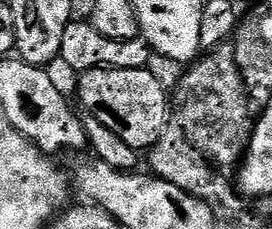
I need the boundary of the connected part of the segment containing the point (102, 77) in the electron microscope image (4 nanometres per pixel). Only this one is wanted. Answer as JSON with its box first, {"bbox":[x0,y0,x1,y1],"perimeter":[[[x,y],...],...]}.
{"bbox":[77,68,171,151],"perimeter":[[[152,68],[144,69],[92,69],[80,74],[77,97],[85,107],[88,116],[99,119],[103,127],[111,127],[123,143],[131,143],[138,151],[148,151],[167,128],[171,117],[171,97],[165,94],[161,81],[152,73]]]}

